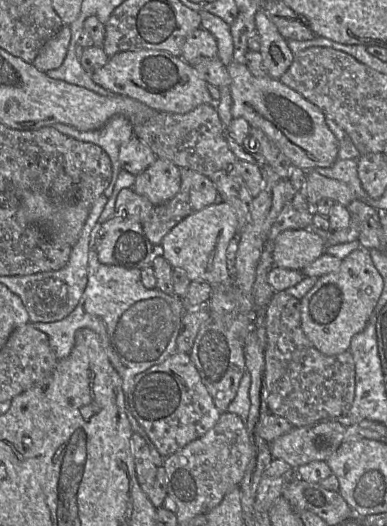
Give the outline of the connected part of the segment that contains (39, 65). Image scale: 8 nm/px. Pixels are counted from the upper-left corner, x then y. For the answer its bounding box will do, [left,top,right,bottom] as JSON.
[33,25,71,72]

